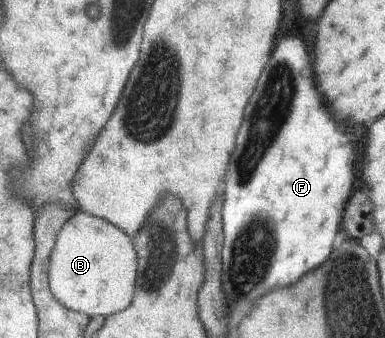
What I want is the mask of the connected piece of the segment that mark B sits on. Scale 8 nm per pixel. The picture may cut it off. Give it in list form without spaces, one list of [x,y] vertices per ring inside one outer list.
[[[83,210],[64,226],[52,256],[51,283],[65,306],[91,318],[125,312],[136,300],[139,277],[140,254],[135,239],[121,227]]]

